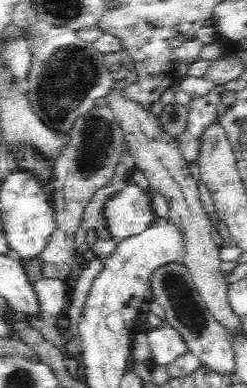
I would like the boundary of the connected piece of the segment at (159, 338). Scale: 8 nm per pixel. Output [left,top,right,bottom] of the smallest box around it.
[147,323,189,365]

